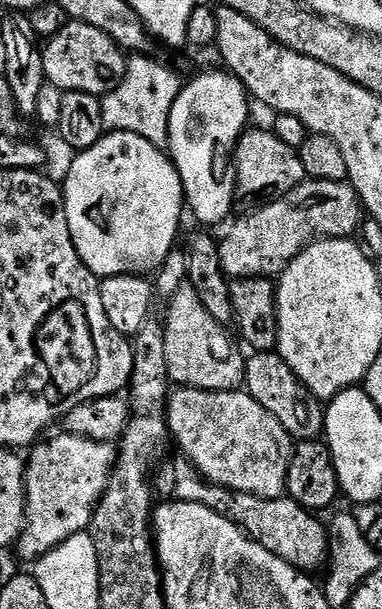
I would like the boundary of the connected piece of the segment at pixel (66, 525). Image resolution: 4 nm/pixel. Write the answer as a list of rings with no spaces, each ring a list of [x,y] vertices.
[[[63,432],[53,441],[41,440],[27,454],[24,466],[26,520],[18,548],[29,563],[45,557],[54,547],[91,526],[96,502],[116,467],[118,449],[107,441],[91,441]]]

